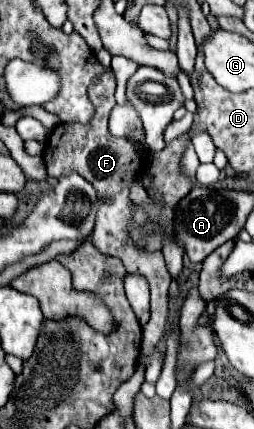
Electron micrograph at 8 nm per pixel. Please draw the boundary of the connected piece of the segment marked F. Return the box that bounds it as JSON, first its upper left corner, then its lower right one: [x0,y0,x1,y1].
[43,73,171,369]

